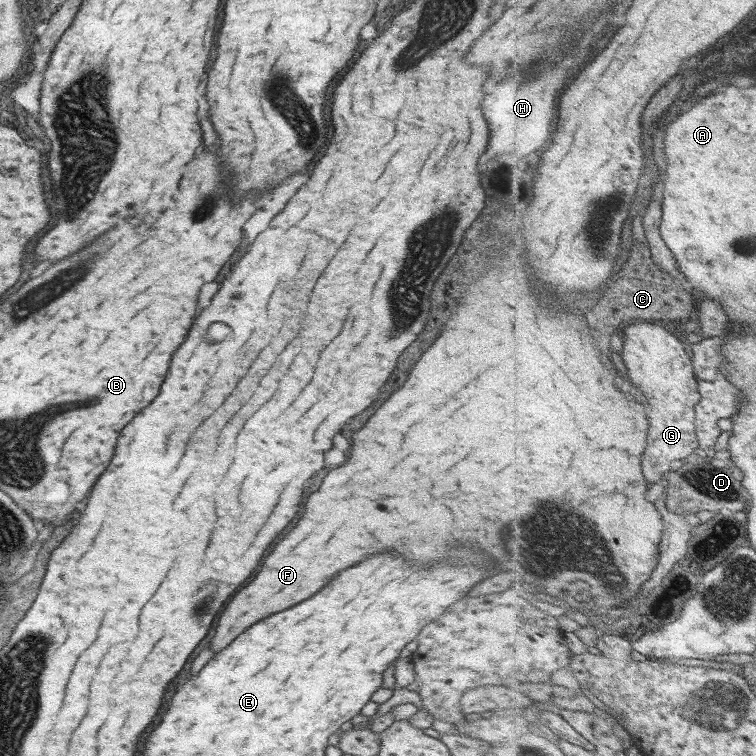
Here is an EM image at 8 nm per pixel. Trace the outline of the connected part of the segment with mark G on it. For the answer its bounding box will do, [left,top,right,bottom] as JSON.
[619,320,699,483]

